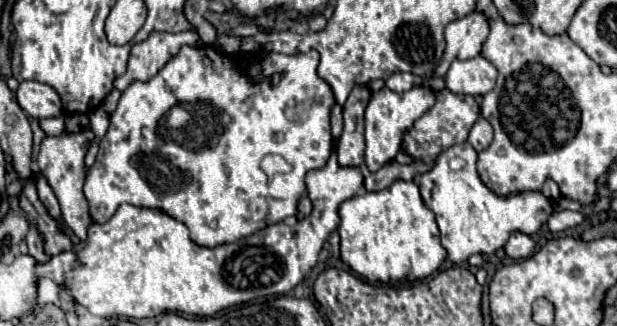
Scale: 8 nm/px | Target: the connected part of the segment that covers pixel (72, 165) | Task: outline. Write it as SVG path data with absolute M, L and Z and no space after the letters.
M62 133L60 137L46 137L42 141L42 147L40 147L40 153L38 153L38 169L42 169L42 175L46 177L48 185L52 187L58 203L60 203L60 209L62 209L62 217L64 217L64 223L66 227L80 239L80 241L86 241L88 237L88 225L92 223L92 217L90 217L90 211L88 211L88 201L82 193L82 185L84 185L84 179L86 179L86 165L84 165L84 155L92 141L92 133L78 133L78 135L66 135Z

